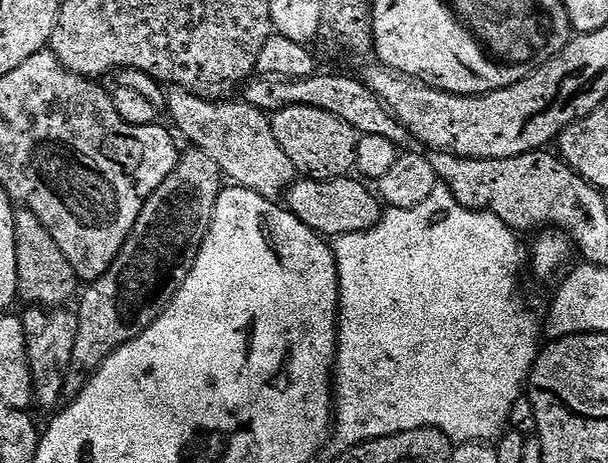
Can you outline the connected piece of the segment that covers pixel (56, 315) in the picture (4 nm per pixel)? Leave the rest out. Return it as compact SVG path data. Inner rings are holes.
M29 308L25 311L22 320L28 364L32 372L34 401L39 408L51 408L60 399L62 401L64 395L66 374L75 350L75 338L78 337L77 317L67 310Z

